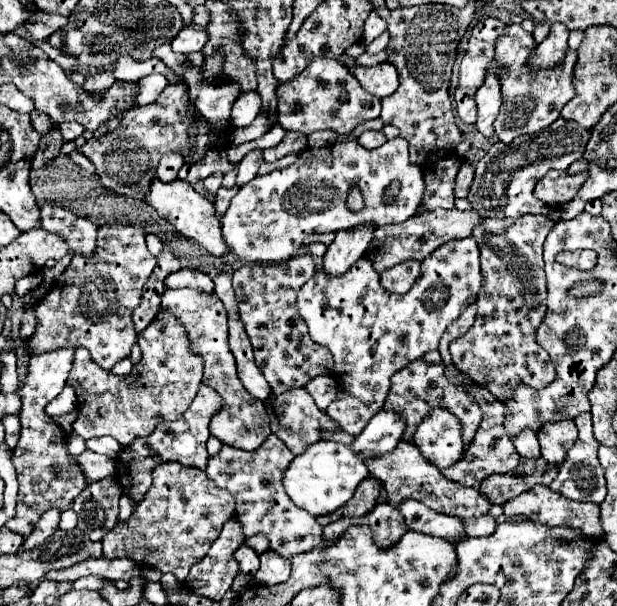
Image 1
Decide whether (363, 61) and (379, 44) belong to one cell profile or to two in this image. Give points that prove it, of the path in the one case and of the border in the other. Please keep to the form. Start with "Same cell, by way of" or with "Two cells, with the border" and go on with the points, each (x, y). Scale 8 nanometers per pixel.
Two cells, with the border (365, 52), (369, 53), (370, 55), (378, 55), (378, 53), (385, 51)

